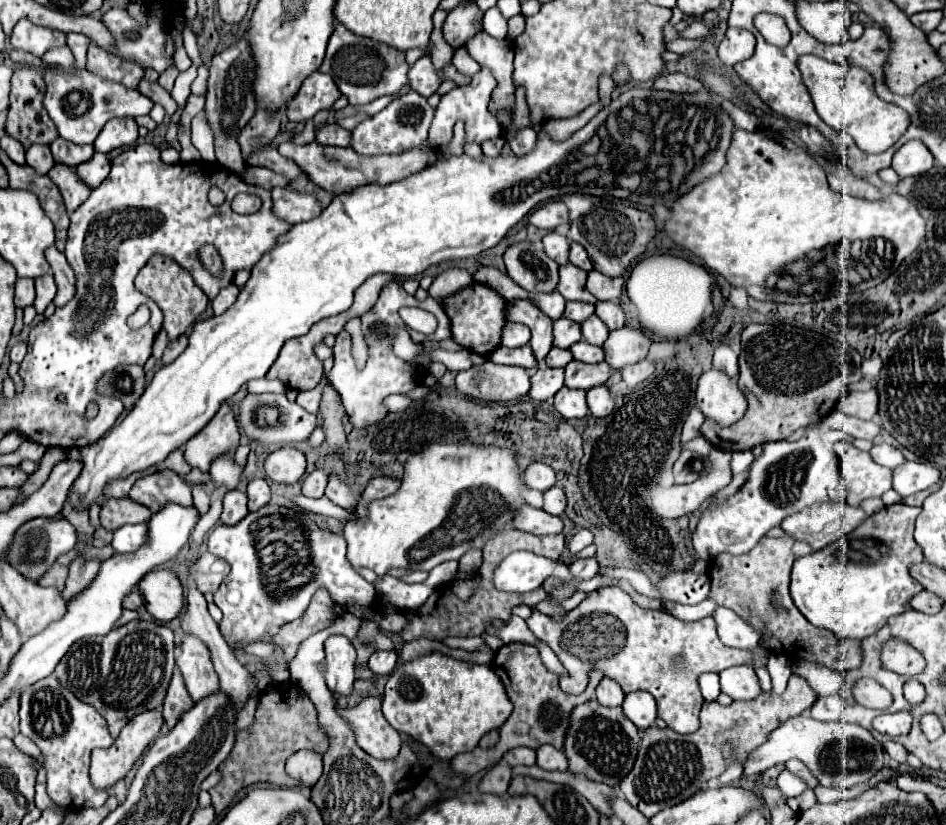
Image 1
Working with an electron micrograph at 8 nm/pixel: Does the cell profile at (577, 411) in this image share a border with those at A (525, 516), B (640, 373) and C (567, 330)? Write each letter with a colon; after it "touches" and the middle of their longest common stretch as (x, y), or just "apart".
A: apart
B: apart
C: apart

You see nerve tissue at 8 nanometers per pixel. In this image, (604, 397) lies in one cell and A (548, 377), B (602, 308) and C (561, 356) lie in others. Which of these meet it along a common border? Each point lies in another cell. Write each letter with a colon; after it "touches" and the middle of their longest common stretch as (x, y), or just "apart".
A: apart
B: apart
C: apart

